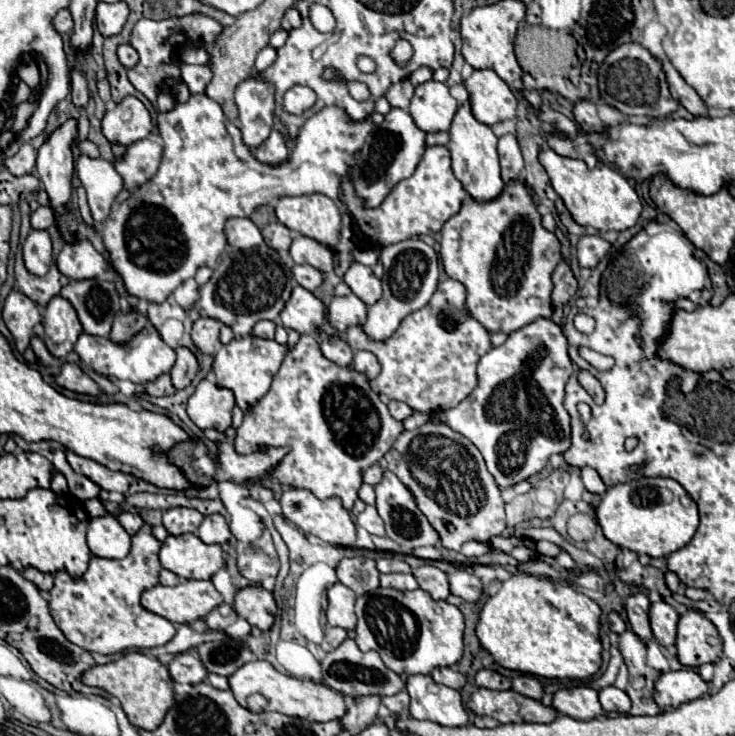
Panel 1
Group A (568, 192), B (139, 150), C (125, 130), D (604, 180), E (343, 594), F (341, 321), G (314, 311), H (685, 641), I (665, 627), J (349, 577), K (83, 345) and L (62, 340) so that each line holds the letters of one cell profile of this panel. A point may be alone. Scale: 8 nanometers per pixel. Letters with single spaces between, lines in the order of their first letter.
A D
B
C
E
F
G
H
I
J
K
L

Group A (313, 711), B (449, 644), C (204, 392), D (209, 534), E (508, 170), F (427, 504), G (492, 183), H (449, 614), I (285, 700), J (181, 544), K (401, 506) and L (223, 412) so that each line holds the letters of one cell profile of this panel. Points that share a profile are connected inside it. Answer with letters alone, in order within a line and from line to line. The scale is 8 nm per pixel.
A I
B H
C L
D
E
F
G
J
K

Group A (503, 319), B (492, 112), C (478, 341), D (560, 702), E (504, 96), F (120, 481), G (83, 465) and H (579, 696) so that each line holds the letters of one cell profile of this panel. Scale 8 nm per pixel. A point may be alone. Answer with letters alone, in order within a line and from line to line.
A
B E
C
D H
F G

